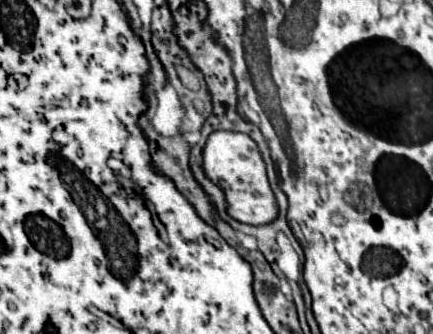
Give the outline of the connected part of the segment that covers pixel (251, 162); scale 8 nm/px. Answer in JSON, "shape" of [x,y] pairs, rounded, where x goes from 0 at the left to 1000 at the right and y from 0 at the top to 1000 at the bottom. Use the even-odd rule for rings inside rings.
{"shape":[[[492,395],[469,443],[469,503],[478,527],[506,551],[524,587],[529,641],[566,671],[626,671],[644,647],[640,599],[617,533],[612,479],[584,413],[557,395]]]}

